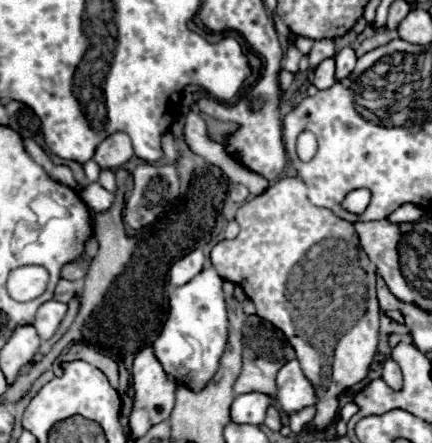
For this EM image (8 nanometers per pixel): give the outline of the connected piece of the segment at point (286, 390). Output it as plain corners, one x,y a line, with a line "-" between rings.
297,360
287,362
277,374
277,404
289,416
315,404
315,390

